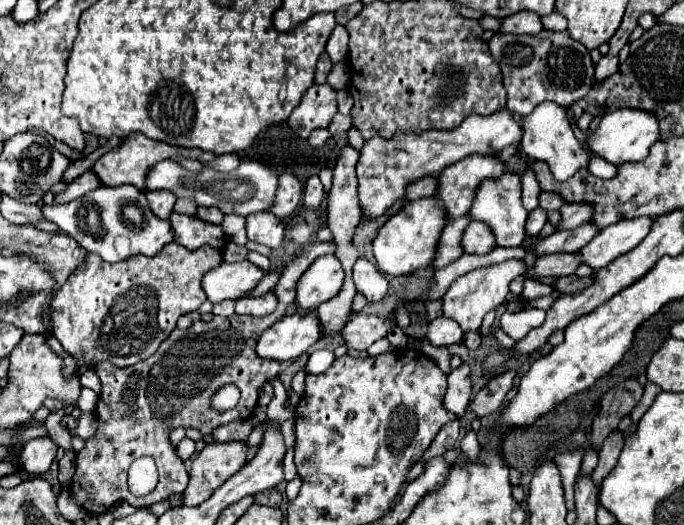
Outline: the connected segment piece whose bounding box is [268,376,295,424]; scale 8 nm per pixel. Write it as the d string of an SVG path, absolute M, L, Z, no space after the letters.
M278 376L272 378L270 384L272 384L276 396L274 396L274 400L268 404L268 418L276 418L276 422L282 424L282 422L294 418L295 409L290 405L286 406L286 404L288 404L288 392L286 392L286 388L282 386L280 378L278 378Z

